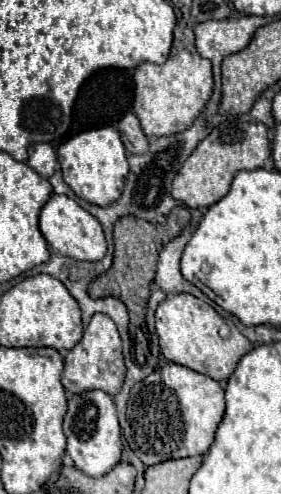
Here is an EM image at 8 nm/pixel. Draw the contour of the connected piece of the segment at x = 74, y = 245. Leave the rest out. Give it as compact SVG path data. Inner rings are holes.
M51 194L51 198L41 208L39 230L53 252L75 260L101 260L107 252L101 224L87 210L83 210L75 200L63 194Z

